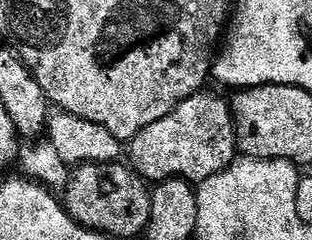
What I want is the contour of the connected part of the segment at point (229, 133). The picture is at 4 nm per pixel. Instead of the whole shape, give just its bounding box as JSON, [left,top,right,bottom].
[130,92,237,184]

